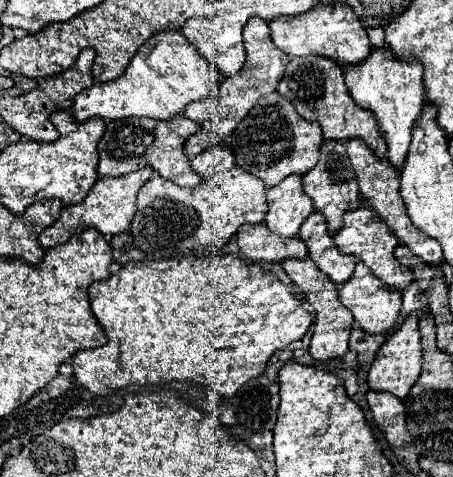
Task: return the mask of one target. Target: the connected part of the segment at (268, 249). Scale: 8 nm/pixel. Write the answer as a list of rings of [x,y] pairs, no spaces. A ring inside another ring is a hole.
[[[245,224],[237,230],[241,252],[253,262],[277,262],[283,258],[305,258],[307,246],[299,236],[279,236],[265,224]]]

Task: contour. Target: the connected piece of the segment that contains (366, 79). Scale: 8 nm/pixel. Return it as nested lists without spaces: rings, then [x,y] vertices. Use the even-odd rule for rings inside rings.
[[[371,46],[369,56],[359,64],[345,66],[343,74],[345,74],[345,84],[347,84],[353,100],[361,108],[367,108],[375,114],[381,130],[385,132],[385,140],[389,146],[387,158],[397,170],[401,170],[405,156],[407,156],[415,118],[421,114],[421,108],[423,108],[425,88],[423,88],[421,64],[417,60],[413,60],[413,62],[397,60],[397,56],[387,46],[383,46],[383,48]]]

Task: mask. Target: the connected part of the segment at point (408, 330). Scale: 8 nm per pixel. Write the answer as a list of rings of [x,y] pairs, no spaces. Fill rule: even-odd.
[[[409,314],[405,318],[405,322],[387,338],[387,342],[379,348],[367,382],[371,390],[379,390],[379,392],[391,392],[399,398],[405,398],[409,394],[409,388],[413,382],[417,382],[417,376],[421,372],[421,356],[423,356],[423,348],[421,348],[421,334],[417,328],[419,316],[417,314]]]

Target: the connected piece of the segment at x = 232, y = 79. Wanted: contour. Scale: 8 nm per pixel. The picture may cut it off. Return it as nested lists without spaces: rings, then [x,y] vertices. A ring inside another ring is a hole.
[[[253,16],[245,28],[243,28],[243,42],[245,42],[245,50],[247,50],[247,60],[241,68],[239,74],[223,78],[223,82],[219,84],[221,92],[215,98],[207,98],[201,102],[193,102],[185,108],[185,116],[203,124],[203,130],[193,134],[187,142],[185,142],[185,154],[189,158],[195,158],[199,152],[207,150],[211,146],[211,142],[223,142],[233,128],[237,126],[237,120],[241,120],[241,116],[249,114],[249,108],[265,94],[273,92],[281,80],[281,74],[285,72],[285,64],[289,62],[289,56],[285,52],[281,52],[269,34],[269,26],[263,18]],[[205,124],[209,124],[211,128],[207,128]]]

